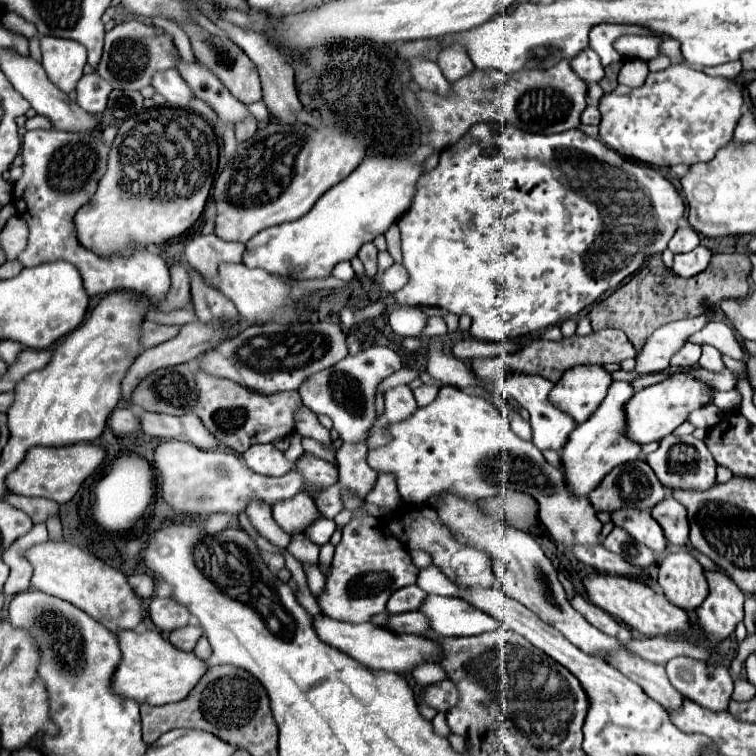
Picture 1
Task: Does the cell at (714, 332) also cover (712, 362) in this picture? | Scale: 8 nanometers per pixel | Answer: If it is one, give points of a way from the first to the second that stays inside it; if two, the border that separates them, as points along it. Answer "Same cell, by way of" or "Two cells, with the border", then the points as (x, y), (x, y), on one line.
Two cells, with the border (702, 346), (712, 345), (713, 347), (715, 347), (715, 349), (718, 349), (722, 354)

